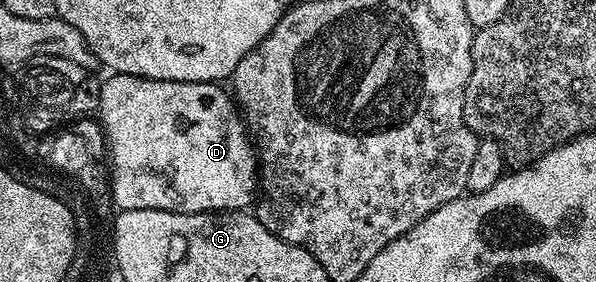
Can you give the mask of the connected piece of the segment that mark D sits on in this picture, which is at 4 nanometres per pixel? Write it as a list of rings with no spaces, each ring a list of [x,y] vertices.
[[[111,73],[108,78],[99,87],[97,121],[109,150],[109,186],[116,210],[160,209],[174,213],[243,211],[256,200],[257,154],[236,102],[222,84],[158,81],[124,73]]]

